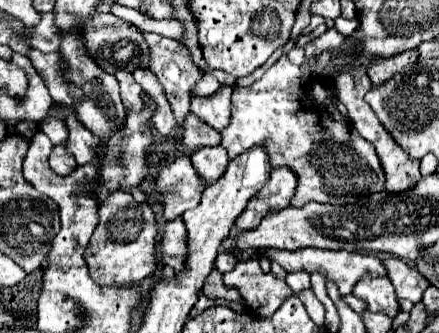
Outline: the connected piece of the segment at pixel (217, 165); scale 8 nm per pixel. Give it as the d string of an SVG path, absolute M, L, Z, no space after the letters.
M223 146L201 148L195 154L191 154L191 164L199 172L199 176L203 176L205 186L209 186L209 184L213 184L215 180L219 180L223 176L223 172L229 164L227 150Z

